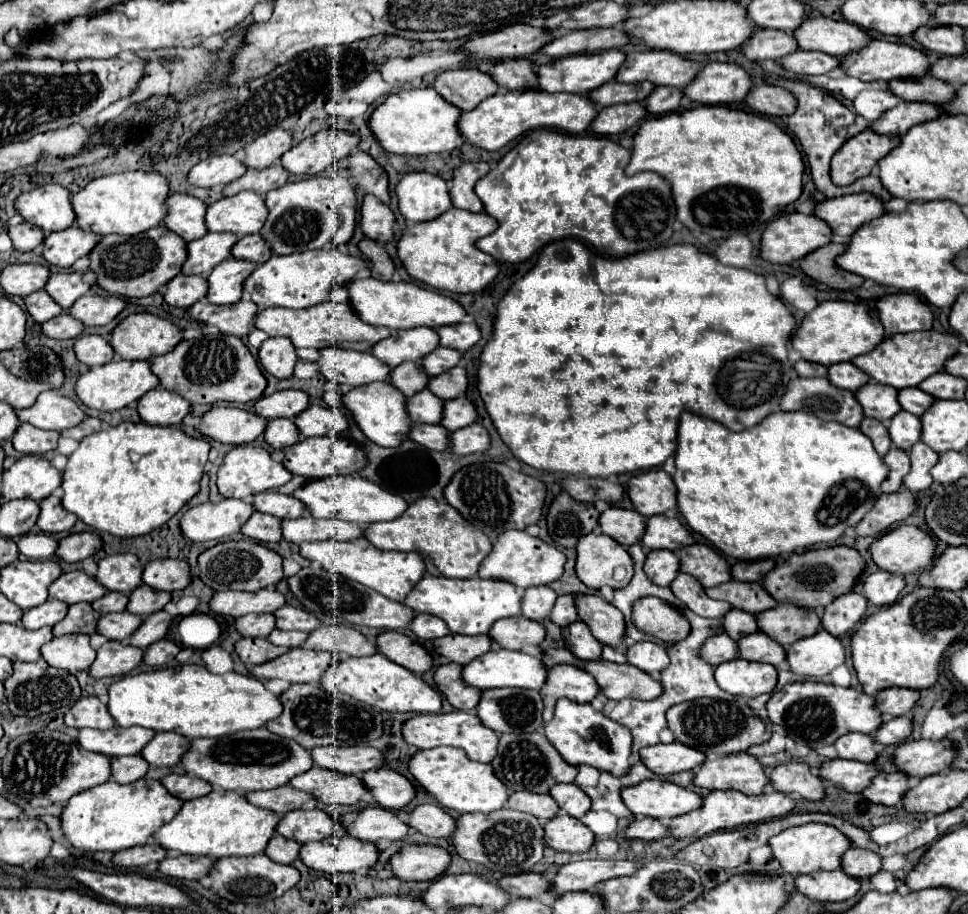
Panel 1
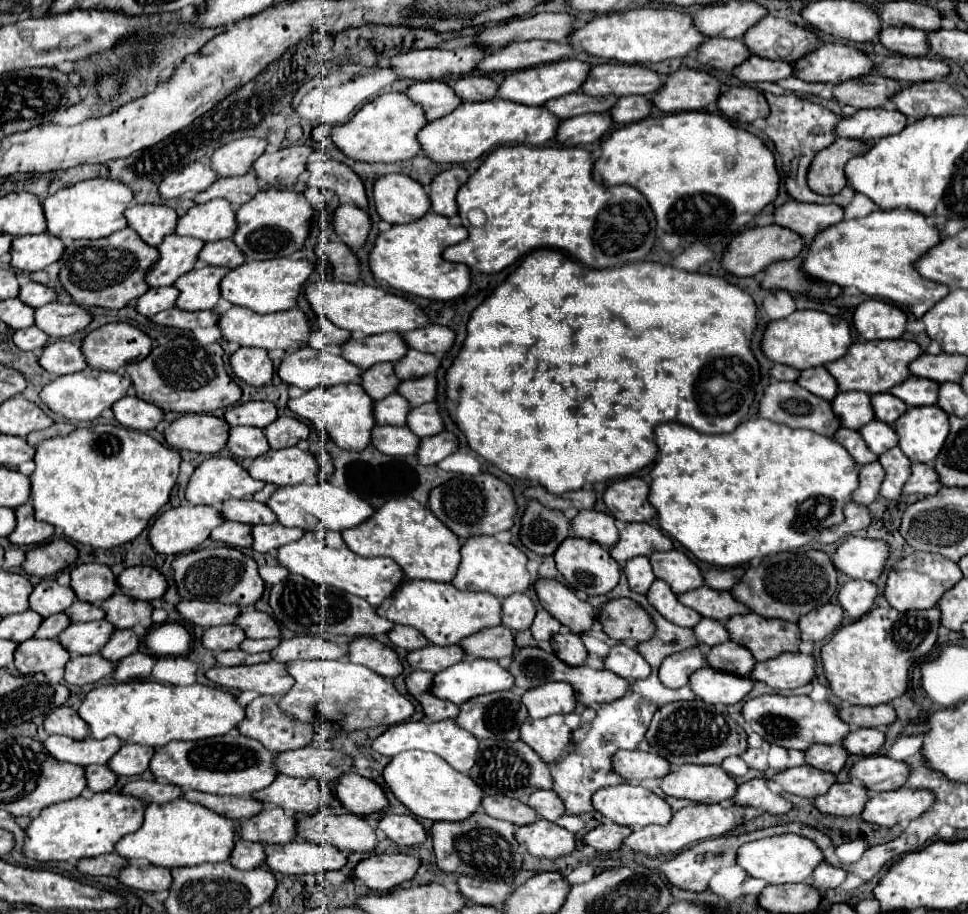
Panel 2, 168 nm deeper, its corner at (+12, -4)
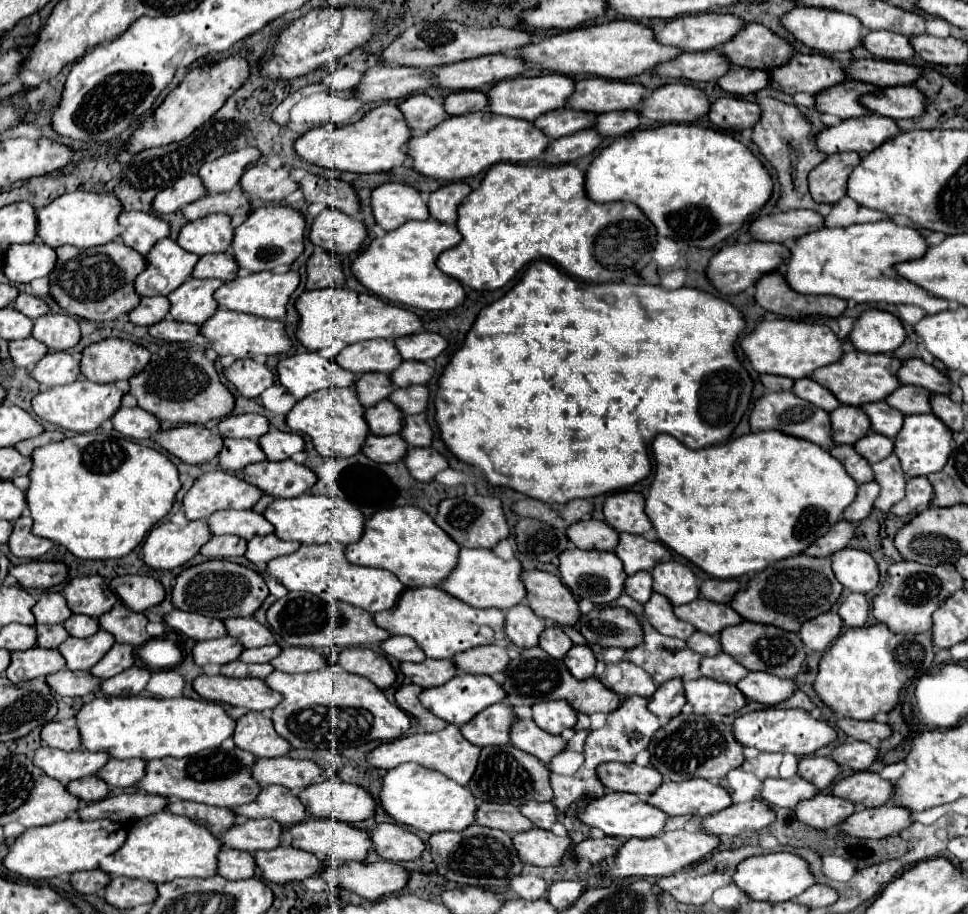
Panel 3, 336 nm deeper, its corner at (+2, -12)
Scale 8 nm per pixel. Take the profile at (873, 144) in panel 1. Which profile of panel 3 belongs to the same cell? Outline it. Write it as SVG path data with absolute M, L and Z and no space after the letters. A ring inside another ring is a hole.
M835 153L809 173L809 191L817 203L835 205L847 195L847 177L859 165L859 153Z

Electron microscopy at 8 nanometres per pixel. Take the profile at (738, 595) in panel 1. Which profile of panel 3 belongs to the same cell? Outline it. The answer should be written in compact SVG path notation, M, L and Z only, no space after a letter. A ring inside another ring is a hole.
M699 597L699 599L695 599L687 605L675 607L675 615L679 619L695 625L697 631L703 631L703 633L709 633L709 635L717 635L725 627L743 623L743 617L739 617L739 613L735 613L731 609L731 605L705 601L703 597Z

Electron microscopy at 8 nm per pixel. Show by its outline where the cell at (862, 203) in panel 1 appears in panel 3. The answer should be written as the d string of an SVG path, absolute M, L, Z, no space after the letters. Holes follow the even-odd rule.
M787 211L773 213L755 219L749 225L749 231L757 241L773 241L773 243L791 243L797 237L813 233L825 227L823 217L815 211Z

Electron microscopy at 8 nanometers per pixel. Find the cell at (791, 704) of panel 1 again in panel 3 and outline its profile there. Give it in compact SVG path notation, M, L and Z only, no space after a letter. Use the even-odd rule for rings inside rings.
M765 707L761 711L745 713L735 719L735 739L745 747L757 747L767 753L793 753L797 757L813 755L817 749L827 747L837 739L837 731L823 719L811 717L805 709L775 709Z

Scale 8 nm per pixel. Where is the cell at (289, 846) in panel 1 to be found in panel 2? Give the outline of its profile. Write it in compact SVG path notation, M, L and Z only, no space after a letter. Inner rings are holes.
M235 841L235 847L229 855L229 863L237 869L253 869L253 867L261 867L265 863L265 845L257 845L257 843L249 843L249 841Z

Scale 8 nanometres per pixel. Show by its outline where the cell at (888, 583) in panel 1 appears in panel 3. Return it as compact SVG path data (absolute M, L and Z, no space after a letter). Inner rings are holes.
M849 593L841 603L839 615L847 627L863 627L869 617L869 603L863 593Z

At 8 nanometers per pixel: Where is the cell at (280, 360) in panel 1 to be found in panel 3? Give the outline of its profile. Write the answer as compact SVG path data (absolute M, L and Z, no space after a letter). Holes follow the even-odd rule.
M237 359L225 369L225 377L237 387L237 391L249 399L259 397L267 387L275 383L275 375L265 363L253 359Z

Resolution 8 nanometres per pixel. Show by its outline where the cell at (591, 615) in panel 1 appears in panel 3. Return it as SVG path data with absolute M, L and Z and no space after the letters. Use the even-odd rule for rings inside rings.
M523 571L529 607L543 619L557 625L575 625L579 621L579 605L561 579L545 571Z

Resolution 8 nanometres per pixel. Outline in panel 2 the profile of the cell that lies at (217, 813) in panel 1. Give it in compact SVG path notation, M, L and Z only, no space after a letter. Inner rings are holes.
M175 799L163 805L151 803L145 809L143 825L135 833L129 833L121 841L117 841L115 853L127 861L145 859L151 865L165 869L219 863L227 861L233 849L233 839L237 839L237 833L233 833L233 825L237 825L237 821L217 817L217 813L213 813L211 809L205 809L203 805L193 805L189 801Z

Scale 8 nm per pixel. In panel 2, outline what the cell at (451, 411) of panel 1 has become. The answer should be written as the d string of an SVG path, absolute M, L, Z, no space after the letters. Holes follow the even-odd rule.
M425 403L409 411L407 415L407 427L417 435L417 437L431 437L443 431L443 421L439 417L437 405L435 403Z

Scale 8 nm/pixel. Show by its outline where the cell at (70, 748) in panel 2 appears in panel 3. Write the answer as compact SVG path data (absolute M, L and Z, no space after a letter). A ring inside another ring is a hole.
M39 747L33 757L35 765L39 765L49 777L61 779L63 783L81 779L87 775L95 775L107 761L107 753L87 753L83 751L61 751L51 747Z

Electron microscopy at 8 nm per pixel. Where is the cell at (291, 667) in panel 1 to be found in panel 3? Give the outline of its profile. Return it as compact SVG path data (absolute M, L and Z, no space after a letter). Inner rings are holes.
M201 675L193 681L193 689L215 703L229 703L235 707L247 707L251 711L265 711L279 705L279 693L267 689L263 679L231 679L225 675Z

